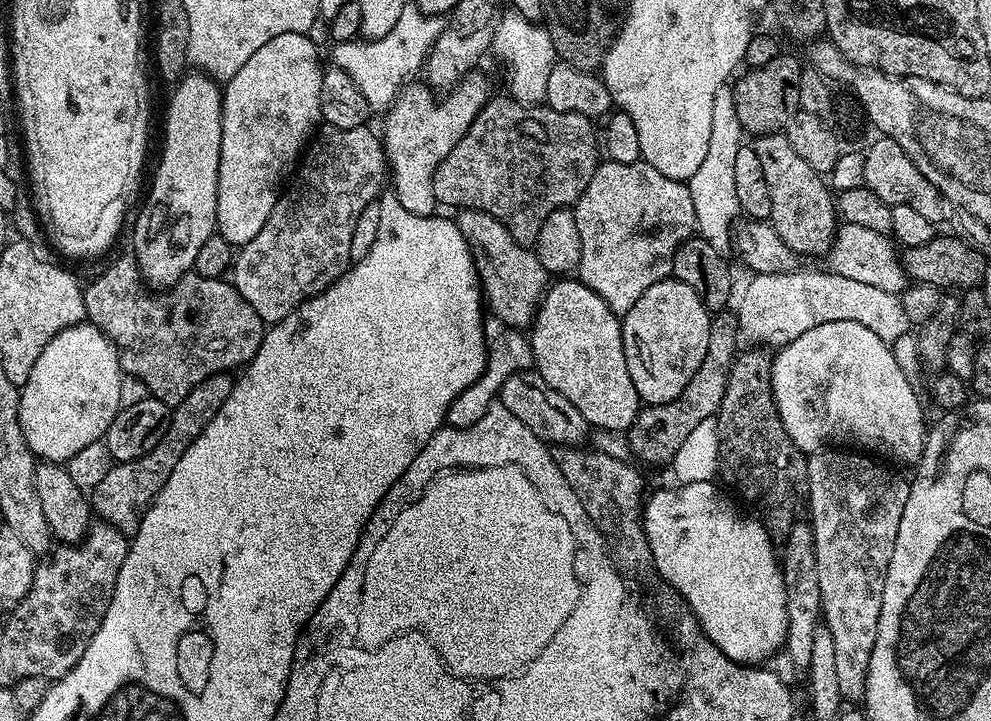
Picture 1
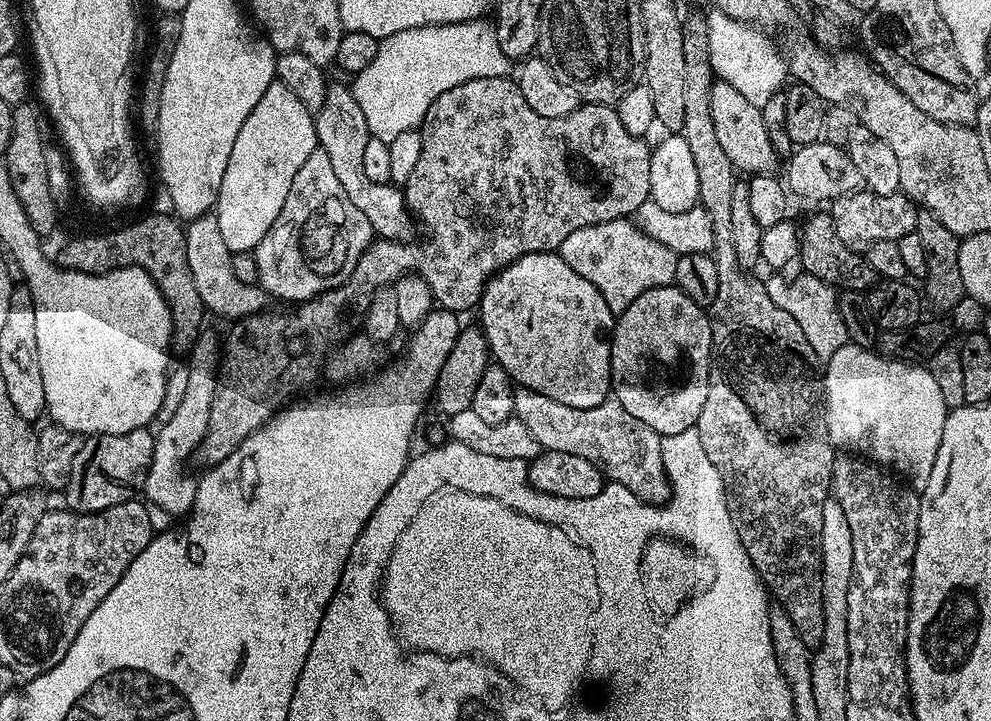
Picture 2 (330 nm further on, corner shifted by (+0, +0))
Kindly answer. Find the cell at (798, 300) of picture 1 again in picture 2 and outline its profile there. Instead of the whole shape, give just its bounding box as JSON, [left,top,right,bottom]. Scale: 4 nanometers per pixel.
[766,274,849,362]

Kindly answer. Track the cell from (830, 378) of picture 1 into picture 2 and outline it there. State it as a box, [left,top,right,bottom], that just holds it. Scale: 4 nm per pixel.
[822,342,950,490]

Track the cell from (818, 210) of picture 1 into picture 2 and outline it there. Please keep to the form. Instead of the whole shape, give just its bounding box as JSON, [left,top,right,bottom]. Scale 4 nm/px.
[710,82,778,174]

